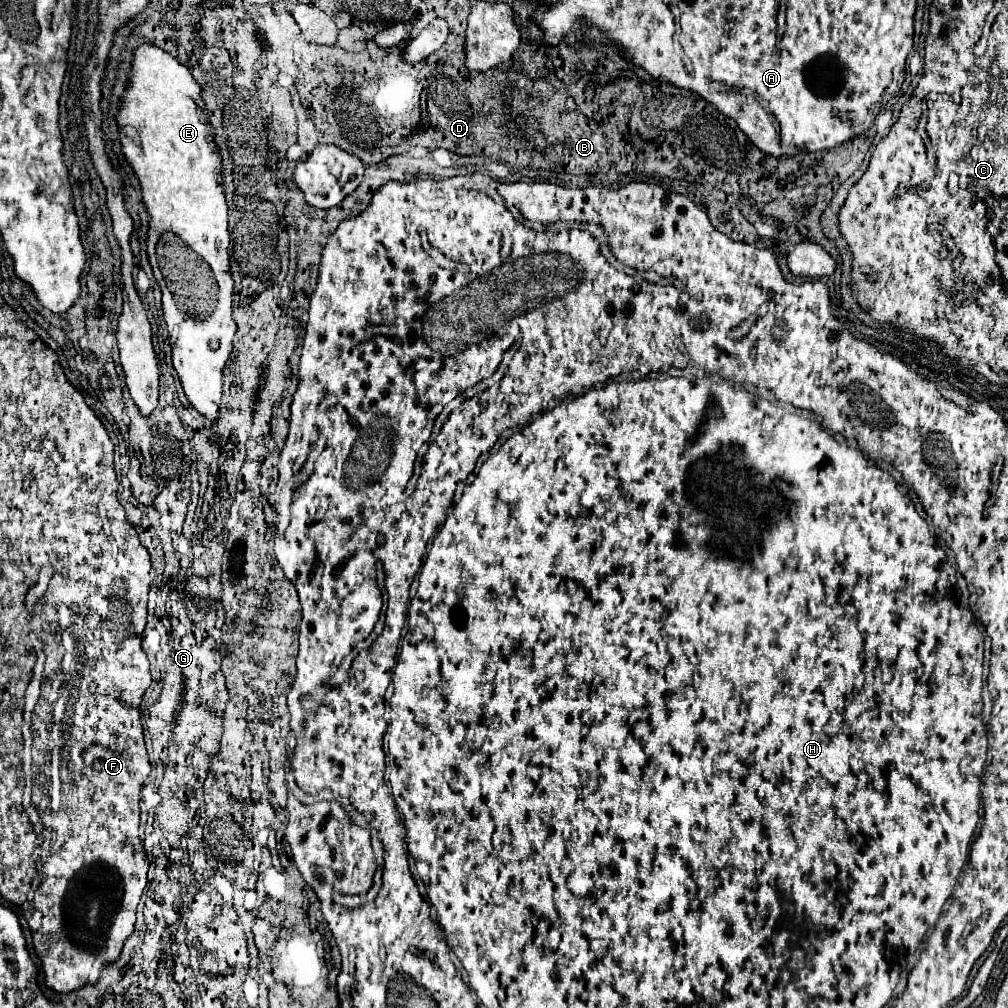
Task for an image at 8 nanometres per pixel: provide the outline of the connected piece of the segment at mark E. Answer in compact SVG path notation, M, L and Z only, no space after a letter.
M144 43L134 51L130 85L124 93L116 121L120 129L122 151L142 185L142 197L150 213L146 245L150 265L154 269L154 279L162 289L164 319L168 325L174 369L190 405L210 421L218 421L222 375L232 353L232 339L236 333L236 323L232 319L234 279L230 273L228 205L222 183L222 159L214 143L214 127L208 119L202 89L194 81L188 67L178 63L164 49Z

